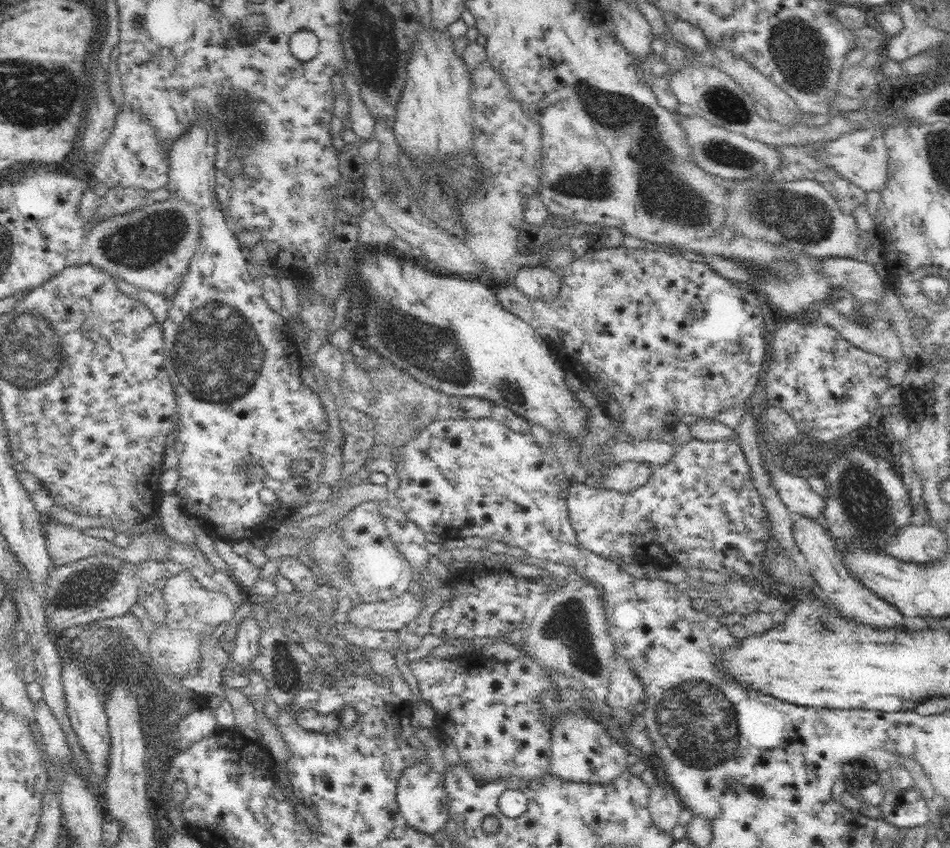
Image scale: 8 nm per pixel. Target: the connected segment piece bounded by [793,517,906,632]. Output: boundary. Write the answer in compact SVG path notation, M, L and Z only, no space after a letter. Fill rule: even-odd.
M794 517L793 521L795 544L805 554L807 564L816 579L814 588L820 590L824 598L832 605L838 606L840 614L844 614L846 619L852 622L878 626L874 630L880 630L880 632L882 630L898 630L898 632L906 630L903 612L896 605L884 600L874 590L856 580L844 569L844 565L840 564L840 557L834 547L834 537L830 535L823 522L802 517ZM880 626L886 626L886 628L880 628Z

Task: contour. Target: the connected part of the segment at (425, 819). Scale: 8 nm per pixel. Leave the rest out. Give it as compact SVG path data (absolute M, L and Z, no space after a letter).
M424 766L416 770L403 770L397 789L397 802L403 818L412 818L420 831L440 829L440 822L446 822L448 812L440 814L440 798L432 786L432 774L424 774Z

